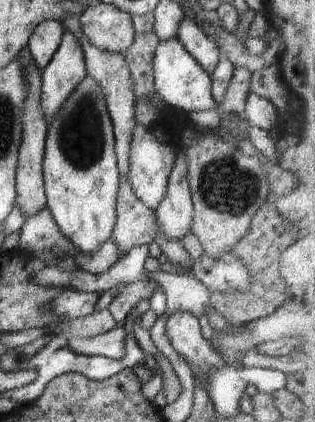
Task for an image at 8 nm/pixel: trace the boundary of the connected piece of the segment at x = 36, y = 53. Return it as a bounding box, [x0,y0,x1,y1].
[28,20,64,69]

